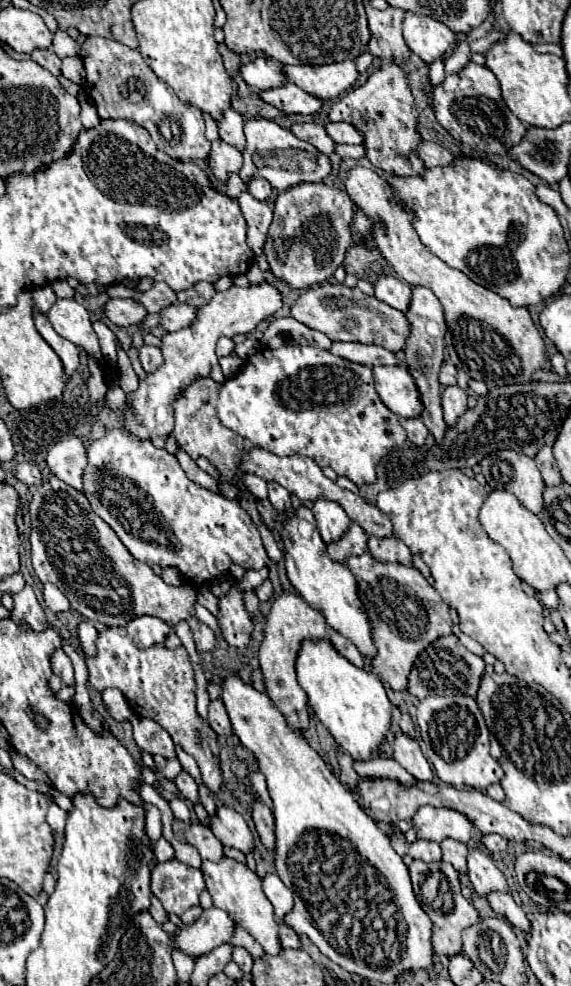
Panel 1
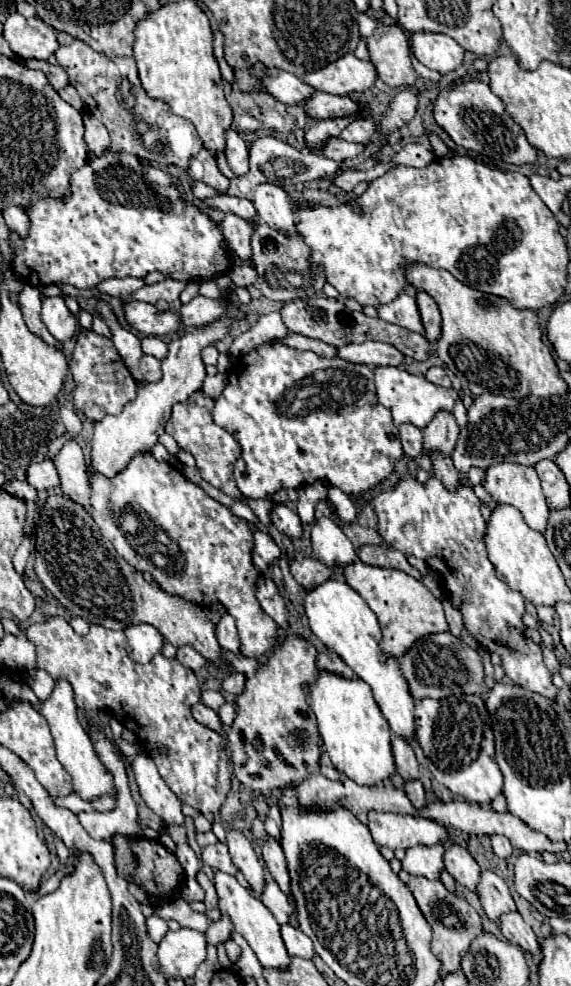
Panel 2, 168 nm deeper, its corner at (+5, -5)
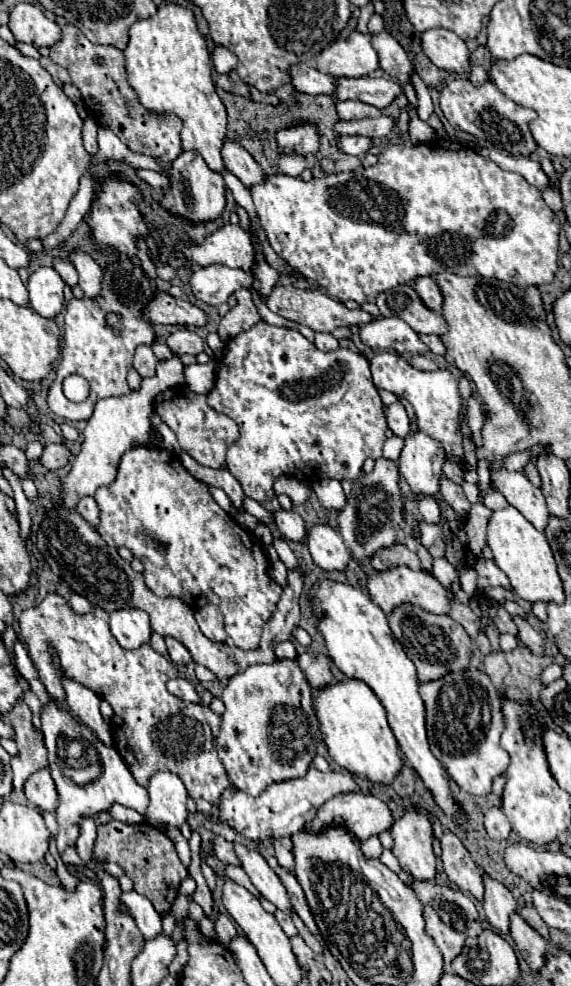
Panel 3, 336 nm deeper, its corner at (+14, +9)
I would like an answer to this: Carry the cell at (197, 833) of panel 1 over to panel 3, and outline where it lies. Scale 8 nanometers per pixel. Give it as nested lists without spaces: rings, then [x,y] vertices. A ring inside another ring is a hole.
[[[217,836],[215,842],[213,842],[213,846],[215,846],[215,856],[217,856],[221,862],[241,866],[241,860],[237,858],[237,854],[235,854],[235,850],[233,850],[233,844],[227,842],[223,836]]]

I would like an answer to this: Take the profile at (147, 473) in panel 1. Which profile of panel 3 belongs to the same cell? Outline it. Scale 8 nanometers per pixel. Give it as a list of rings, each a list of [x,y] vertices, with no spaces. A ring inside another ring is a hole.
[[[137,446],[123,454],[119,476],[111,486],[101,486],[95,492],[101,510],[97,532],[109,546],[125,546],[133,558],[143,564],[143,578],[147,588],[161,596],[175,596],[191,608],[213,602],[221,608],[227,624],[227,644],[243,650],[255,650],[265,622],[271,618],[279,598],[281,586],[271,580],[267,554],[261,544],[253,544],[251,534],[235,524],[235,520],[211,498],[207,486],[193,478],[179,460],[159,446]]]

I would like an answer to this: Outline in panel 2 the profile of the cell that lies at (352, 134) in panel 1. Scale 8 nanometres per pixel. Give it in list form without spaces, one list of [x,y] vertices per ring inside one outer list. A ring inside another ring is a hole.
[[[362,118],[362,120],[354,120],[348,128],[344,128],[340,132],[340,138],[346,142],[356,142],[356,144],[368,144],[372,134],[376,130],[376,124],[372,118]]]

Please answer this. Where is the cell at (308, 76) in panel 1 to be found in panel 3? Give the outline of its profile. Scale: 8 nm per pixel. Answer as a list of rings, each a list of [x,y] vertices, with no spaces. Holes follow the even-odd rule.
[[[351,32],[347,38],[339,38],[325,48],[317,60],[317,70],[337,78],[361,78],[379,68],[377,52],[371,46],[371,34]]]

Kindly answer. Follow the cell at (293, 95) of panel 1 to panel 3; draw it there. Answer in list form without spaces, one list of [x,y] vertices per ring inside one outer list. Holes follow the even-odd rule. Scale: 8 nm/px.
[[[339,78],[335,98],[339,100],[361,100],[377,108],[387,108],[403,86],[391,78]]]

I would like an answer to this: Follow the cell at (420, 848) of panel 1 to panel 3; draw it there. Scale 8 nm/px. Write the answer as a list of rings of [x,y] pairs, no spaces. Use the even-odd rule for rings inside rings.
[[[409,808],[403,818],[393,824],[391,838],[391,852],[395,854],[403,870],[411,872],[419,880],[435,878],[435,854],[431,850],[433,830],[427,816],[419,814],[415,808]]]

